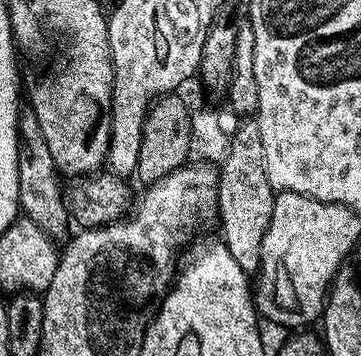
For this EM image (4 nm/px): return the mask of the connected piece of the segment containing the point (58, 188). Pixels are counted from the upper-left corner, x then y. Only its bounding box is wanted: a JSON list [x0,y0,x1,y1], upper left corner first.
[17,109,71,238]

